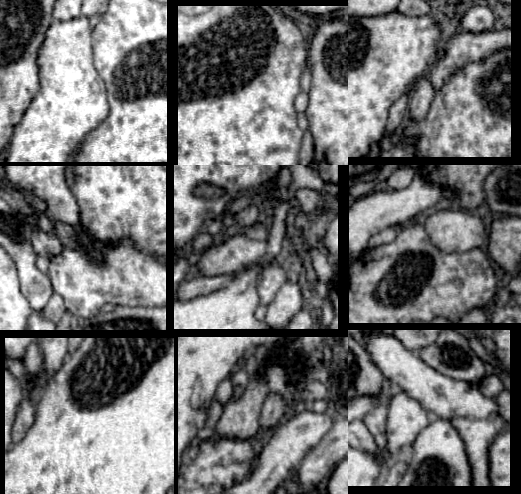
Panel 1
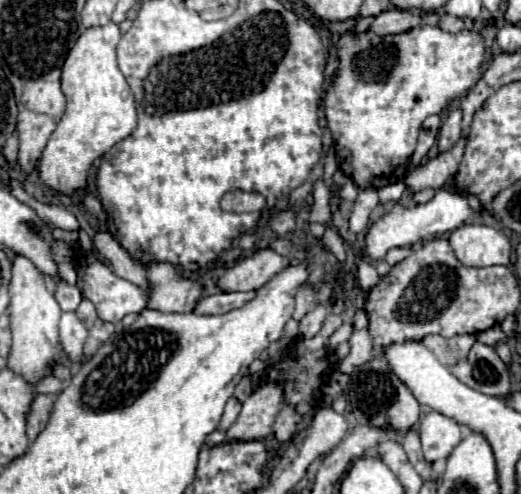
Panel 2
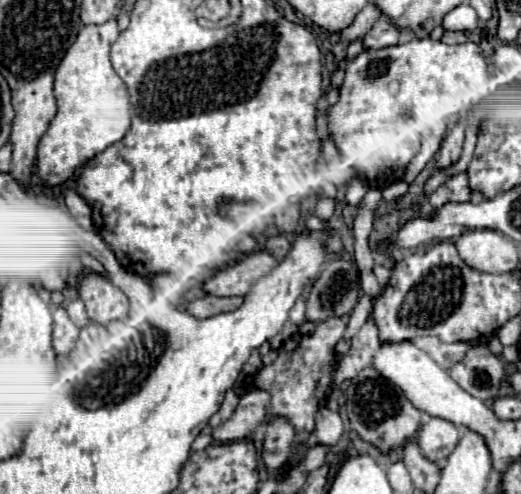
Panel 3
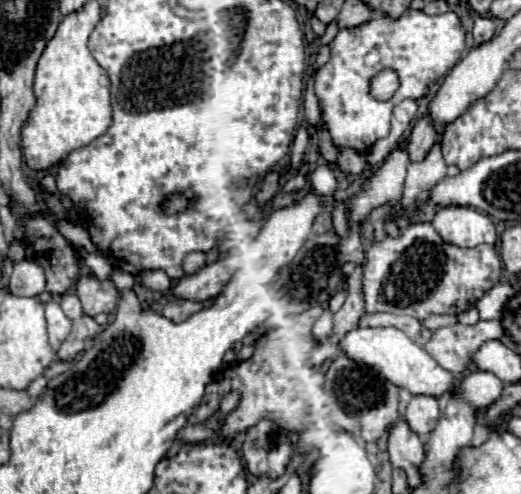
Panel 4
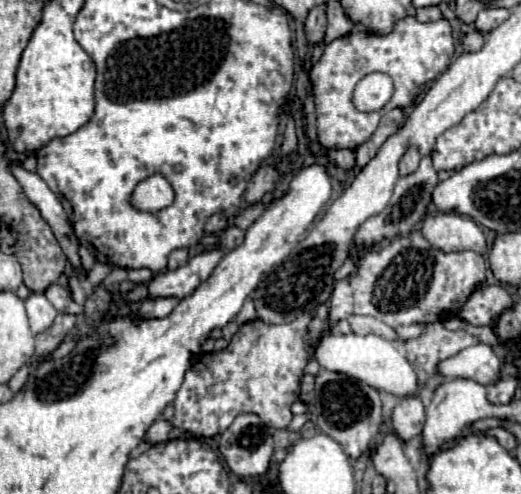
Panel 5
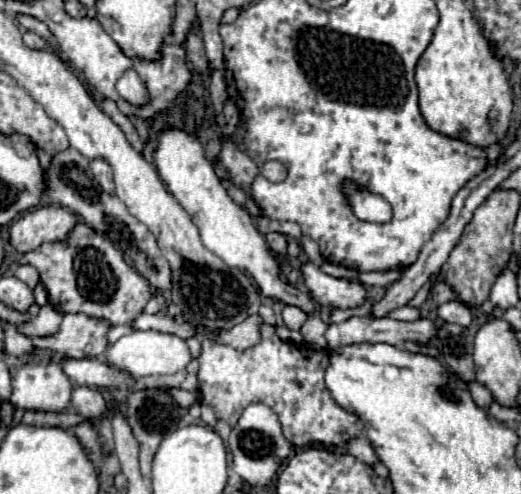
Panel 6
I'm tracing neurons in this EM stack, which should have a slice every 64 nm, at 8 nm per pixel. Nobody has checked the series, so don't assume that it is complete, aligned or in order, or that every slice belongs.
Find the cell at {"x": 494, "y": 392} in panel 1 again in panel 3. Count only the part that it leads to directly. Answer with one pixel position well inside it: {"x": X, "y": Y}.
{"x": 507, "y": 408}

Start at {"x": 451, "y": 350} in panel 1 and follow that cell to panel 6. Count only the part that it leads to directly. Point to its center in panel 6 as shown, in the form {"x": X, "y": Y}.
{"x": 78, "y": 336}

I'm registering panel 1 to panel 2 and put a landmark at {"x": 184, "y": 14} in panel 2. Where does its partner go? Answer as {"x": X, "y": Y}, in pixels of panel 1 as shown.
{"x": 154, "y": 2}

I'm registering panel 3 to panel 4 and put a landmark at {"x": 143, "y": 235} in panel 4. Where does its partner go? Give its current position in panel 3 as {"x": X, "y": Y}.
{"x": 156, "y": 243}

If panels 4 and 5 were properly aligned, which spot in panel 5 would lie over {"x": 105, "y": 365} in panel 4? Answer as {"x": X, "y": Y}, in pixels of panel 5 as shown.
{"x": 86, "y": 355}

